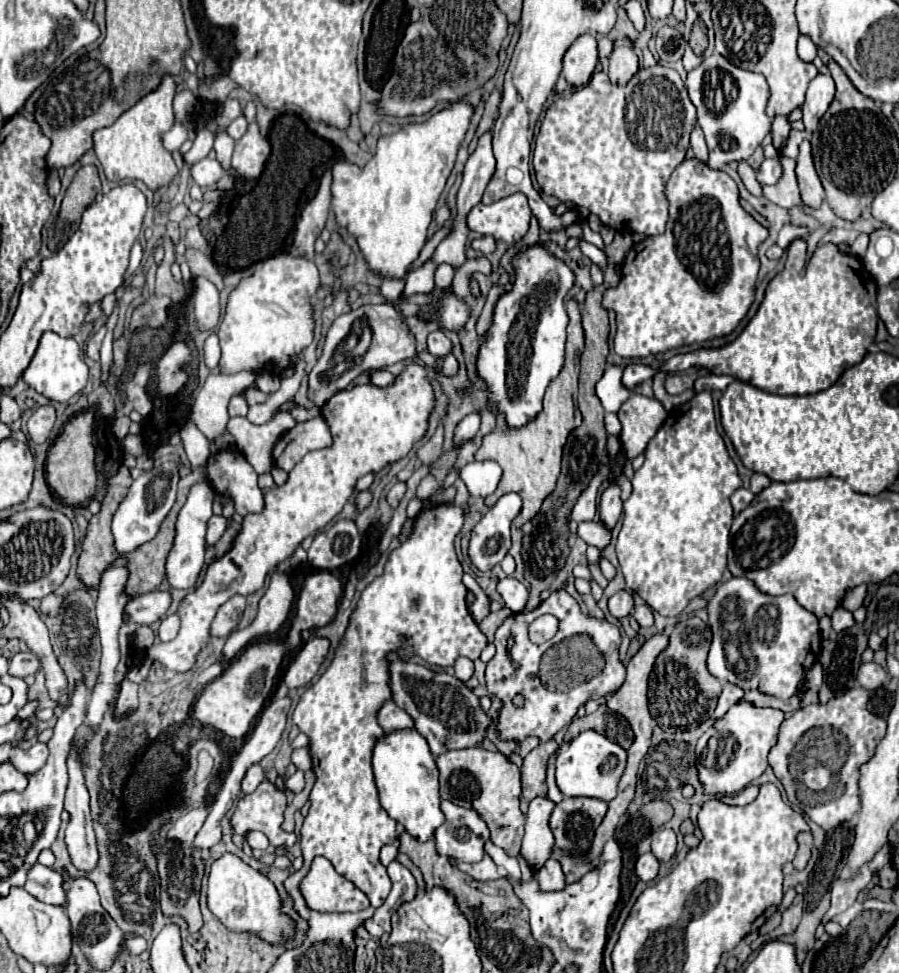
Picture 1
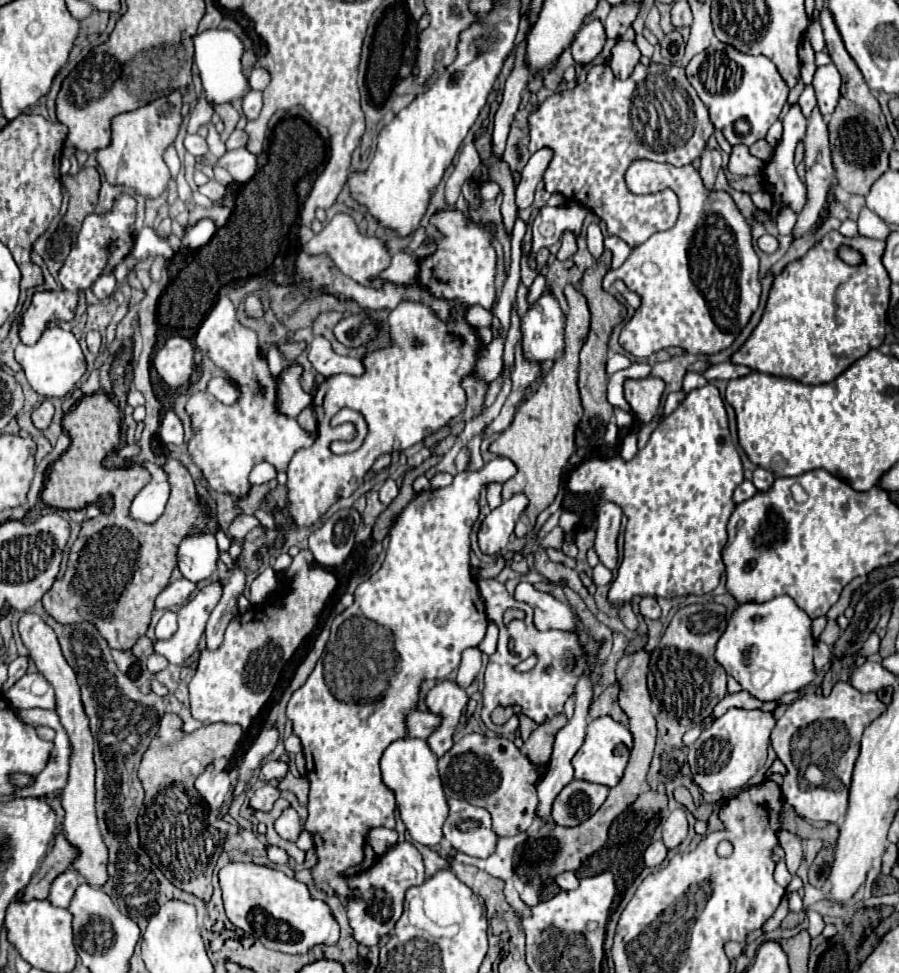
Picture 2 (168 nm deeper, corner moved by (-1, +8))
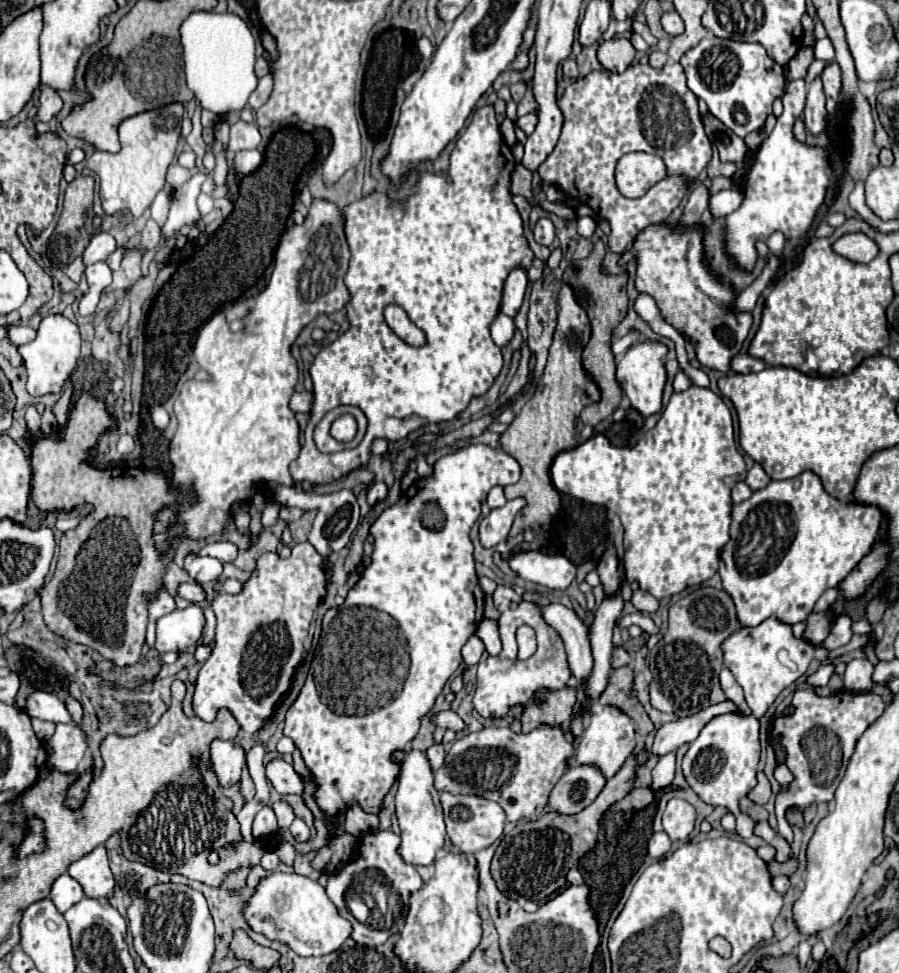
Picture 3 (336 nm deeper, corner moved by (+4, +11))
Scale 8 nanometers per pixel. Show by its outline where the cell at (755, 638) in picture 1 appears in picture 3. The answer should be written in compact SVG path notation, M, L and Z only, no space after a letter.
M774 617L766 619L754 629L742 627L722 643L722 651L724 651L724 665L732 671L732 675L744 689L746 703L756 719L760 719L766 713L772 701L790 683L794 683L800 675L806 673L812 659L818 659L818 661L828 659L826 647L816 647L806 643L804 639L796 639L792 635L792 627L786 623L780 623Z

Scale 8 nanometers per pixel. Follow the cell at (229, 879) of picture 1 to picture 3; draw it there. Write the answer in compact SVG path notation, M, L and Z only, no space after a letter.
M274 871L266 875L256 887L256 893L252 895L244 911L244 917L254 931L264 933L268 939L290 945L290 949L302 957L328 955L342 947L342 943L352 933L352 925L338 915L324 887L310 877L296 873L288 875Z

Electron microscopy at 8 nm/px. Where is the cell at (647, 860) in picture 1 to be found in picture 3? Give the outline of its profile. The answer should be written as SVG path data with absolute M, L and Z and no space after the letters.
M666 831L654 833L652 839L648 841L648 855L654 859L660 859L670 851L670 847L672 847L672 843L670 843L670 837L666 835Z

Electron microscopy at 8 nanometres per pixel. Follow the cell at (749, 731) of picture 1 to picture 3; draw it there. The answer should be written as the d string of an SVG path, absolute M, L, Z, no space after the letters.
M718 715L700 731L698 739L690 743L690 749L682 761L684 777L694 793L708 805L726 807L736 817L736 831L742 839L754 835L754 821L748 815L742 815L738 803L756 787L756 765L760 759L758 729L758 719L752 715Z

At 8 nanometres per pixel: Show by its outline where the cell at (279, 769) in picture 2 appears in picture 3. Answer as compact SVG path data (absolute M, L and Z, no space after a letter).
M272 759L266 765L266 777L270 779L270 783L278 793L296 793L296 795L304 793L302 777L294 771L292 765L288 765L282 759Z

